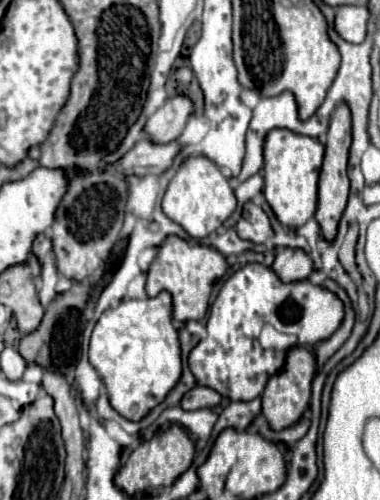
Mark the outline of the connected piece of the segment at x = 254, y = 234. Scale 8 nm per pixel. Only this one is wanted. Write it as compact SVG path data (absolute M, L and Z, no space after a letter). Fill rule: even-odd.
M247 203L247 205L243 207L243 215L241 215L241 219L237 221L235 229L237 229L237 235L239 235L241 239L253 241L253 243L263 243L265 239L269 239L269 237L273 235L269 217L267 217L265 211L263 211L259 205L255 205L255 203Z

